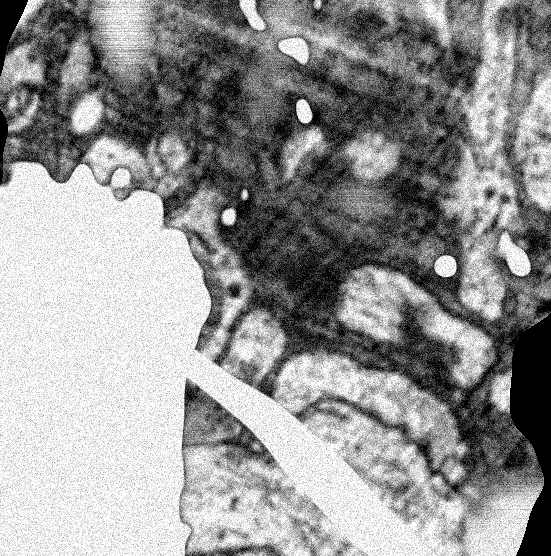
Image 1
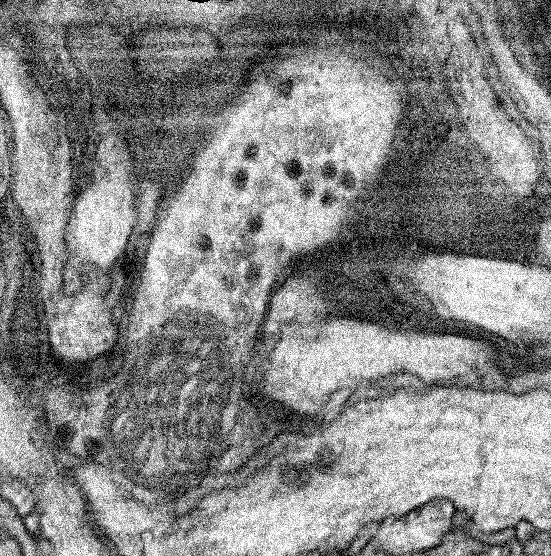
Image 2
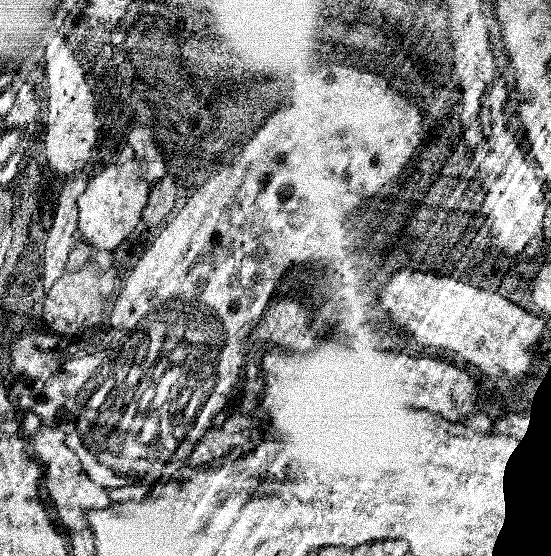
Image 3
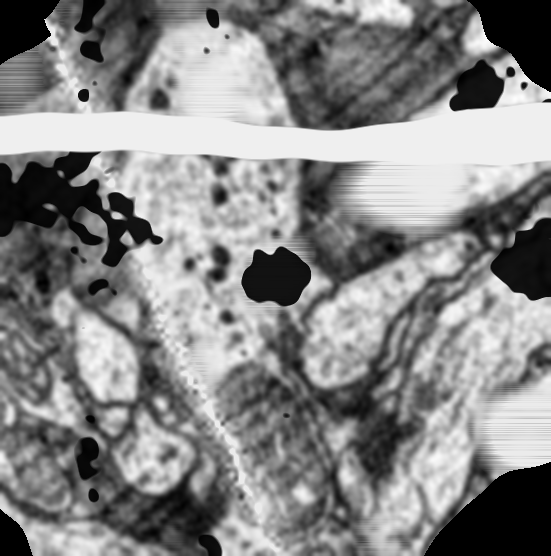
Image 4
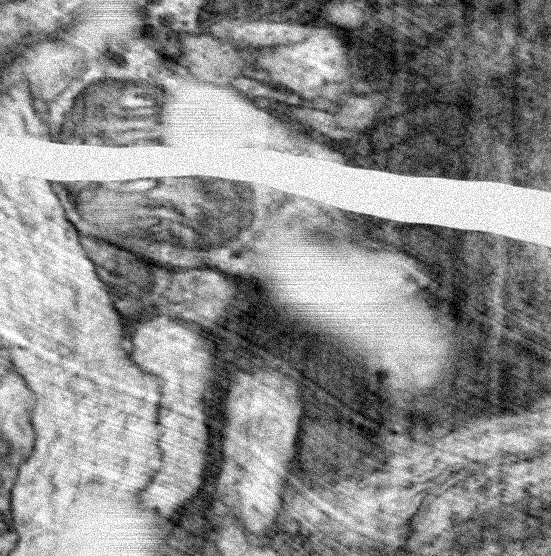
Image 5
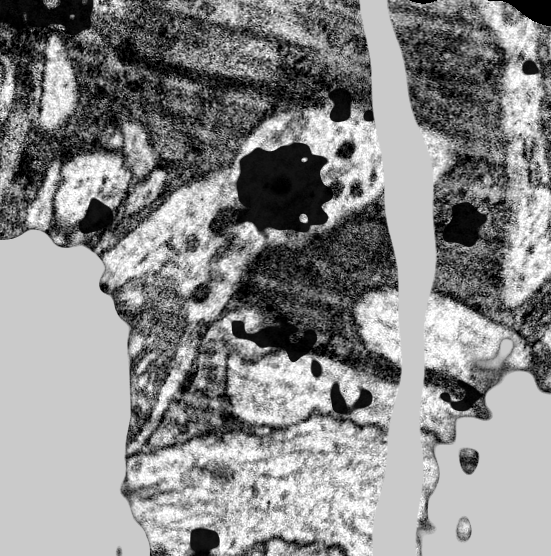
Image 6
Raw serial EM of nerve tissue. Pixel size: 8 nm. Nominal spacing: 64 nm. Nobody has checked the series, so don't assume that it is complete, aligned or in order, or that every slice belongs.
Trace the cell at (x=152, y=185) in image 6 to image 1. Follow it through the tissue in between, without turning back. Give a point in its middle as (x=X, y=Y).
(x=168, y=186)

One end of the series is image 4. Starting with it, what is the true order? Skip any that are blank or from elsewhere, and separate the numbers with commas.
4, 2, 3, 6, 5, 1

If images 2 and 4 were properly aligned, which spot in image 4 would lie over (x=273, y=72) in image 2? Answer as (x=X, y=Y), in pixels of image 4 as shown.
(x=141, y=95)

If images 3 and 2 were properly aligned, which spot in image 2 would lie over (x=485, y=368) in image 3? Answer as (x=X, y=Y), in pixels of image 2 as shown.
(x=503, y=333)

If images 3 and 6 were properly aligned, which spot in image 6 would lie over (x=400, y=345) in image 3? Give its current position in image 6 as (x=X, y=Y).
(x=385, y=367)

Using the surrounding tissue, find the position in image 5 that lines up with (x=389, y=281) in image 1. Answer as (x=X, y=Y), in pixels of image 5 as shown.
(x=290, y=398)

